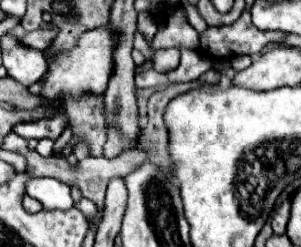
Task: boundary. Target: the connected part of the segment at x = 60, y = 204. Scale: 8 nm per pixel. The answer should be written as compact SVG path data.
M34 178L26 184L26 194L40 200L46 210L68 210L72 208L70 188L54 178Z

